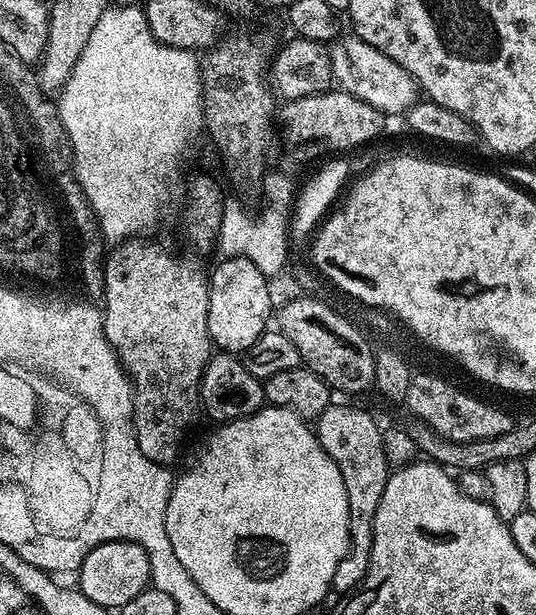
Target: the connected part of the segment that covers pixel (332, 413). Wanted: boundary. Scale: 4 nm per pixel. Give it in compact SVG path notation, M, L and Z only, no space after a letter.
M330 404L321 415L315 419L315 433L319 444L335 460L335 468L339 468L339 476L343 476L343 488L347 488L347 512L349 513L349 552L346 558L339 560L339 568L335 568L332 588L343 596L358 589L369 571L371 548L373 547L373 521L375 512L379 512L379 500L383 500L383 488L387 488L387 480L391 467L384 455L382 427L365 410L357 406L337 406Z

